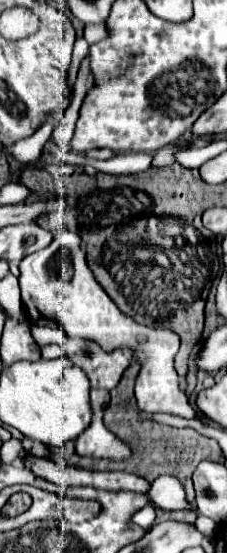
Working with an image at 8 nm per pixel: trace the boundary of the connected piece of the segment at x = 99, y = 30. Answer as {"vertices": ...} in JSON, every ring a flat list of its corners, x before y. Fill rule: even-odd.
{"vertices":[[86,24,84,26,84,38,88,44,98,42,98,38,106,38,106,26,104,24]]}

